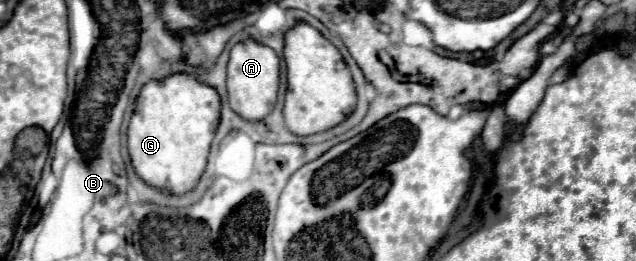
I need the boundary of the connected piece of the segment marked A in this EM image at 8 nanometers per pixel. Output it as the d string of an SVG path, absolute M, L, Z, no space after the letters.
M252 39L232 47L228 61L228 101L234 113L244 117L246 121L262 121L264 117L268 117L268 113L272 113L276 105L278 85L280 59L270 47L258 45Z

